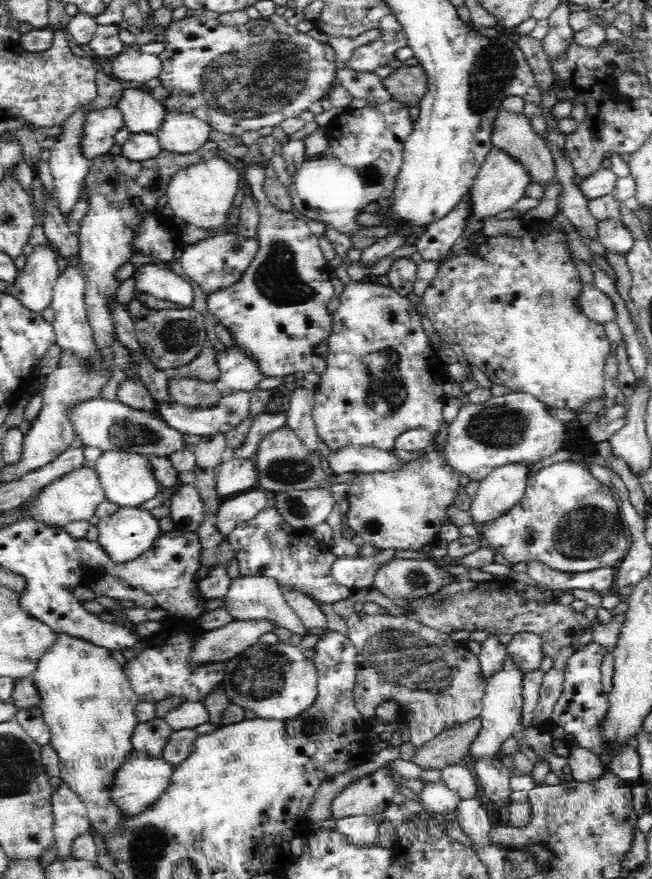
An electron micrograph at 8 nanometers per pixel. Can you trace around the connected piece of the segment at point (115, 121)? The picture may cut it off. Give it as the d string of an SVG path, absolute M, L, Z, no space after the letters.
M117 106L88 112L84 124L82 155L90 162L92 158L107 154L115 145L114 136L125 126L122 112Z

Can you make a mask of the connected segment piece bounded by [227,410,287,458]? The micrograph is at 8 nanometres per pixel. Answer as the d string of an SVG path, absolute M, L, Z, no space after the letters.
M265 410L256 415L254 420L252 420L252 426L249 428L245 441L237 449L229 451L227 458L252 458L256 452L256 448L258 448L258 445L262 442L262 439L267 434L270 434L270 431L276 430L286 424L287 412L269 413Z

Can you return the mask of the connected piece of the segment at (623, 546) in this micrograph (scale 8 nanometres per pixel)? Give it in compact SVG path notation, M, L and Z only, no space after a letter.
M562 461L535 472L528 479L524 496L504 516L476 526L484 538L484 545L500 553L515 568L534 561L564 573L616 567L628 554L631 542L621 524L615 491L594 478L586 464L586 461Z

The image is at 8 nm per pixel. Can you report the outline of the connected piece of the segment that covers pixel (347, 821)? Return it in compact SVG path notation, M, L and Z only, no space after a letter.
M348 816L336 819L336 822L337 827L334 830L340 832L354 846L378 845L379 824L372 817Z

